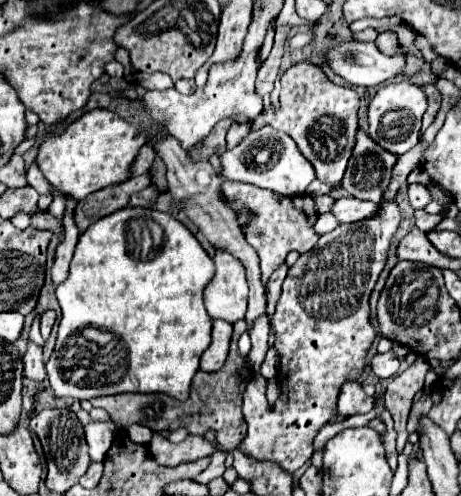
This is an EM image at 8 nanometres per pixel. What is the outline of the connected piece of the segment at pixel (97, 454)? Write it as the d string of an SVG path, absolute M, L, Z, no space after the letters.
M106 420L106 422L88 422L84 426L86 432L86 442L90 446L90 458L92 460L104 460L108 448L112 446L116 438L116 424Z

